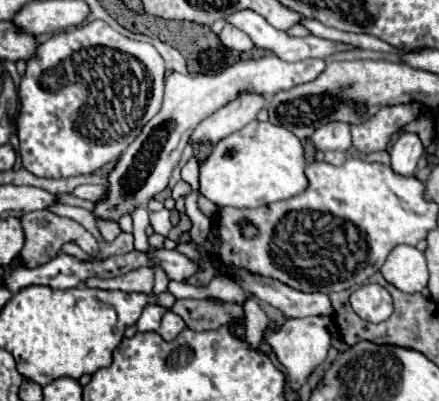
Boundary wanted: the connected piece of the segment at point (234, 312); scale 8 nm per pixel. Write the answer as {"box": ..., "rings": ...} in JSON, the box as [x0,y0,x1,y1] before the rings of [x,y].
{"box":[170,299,244,331],"rings":[[[176,299],[170,307],[172,313],[180,315],[192,331],[214,331],[226,325],[232,317],[242,317],[244,309],[236,303],[214,305],[208,299]]]}

